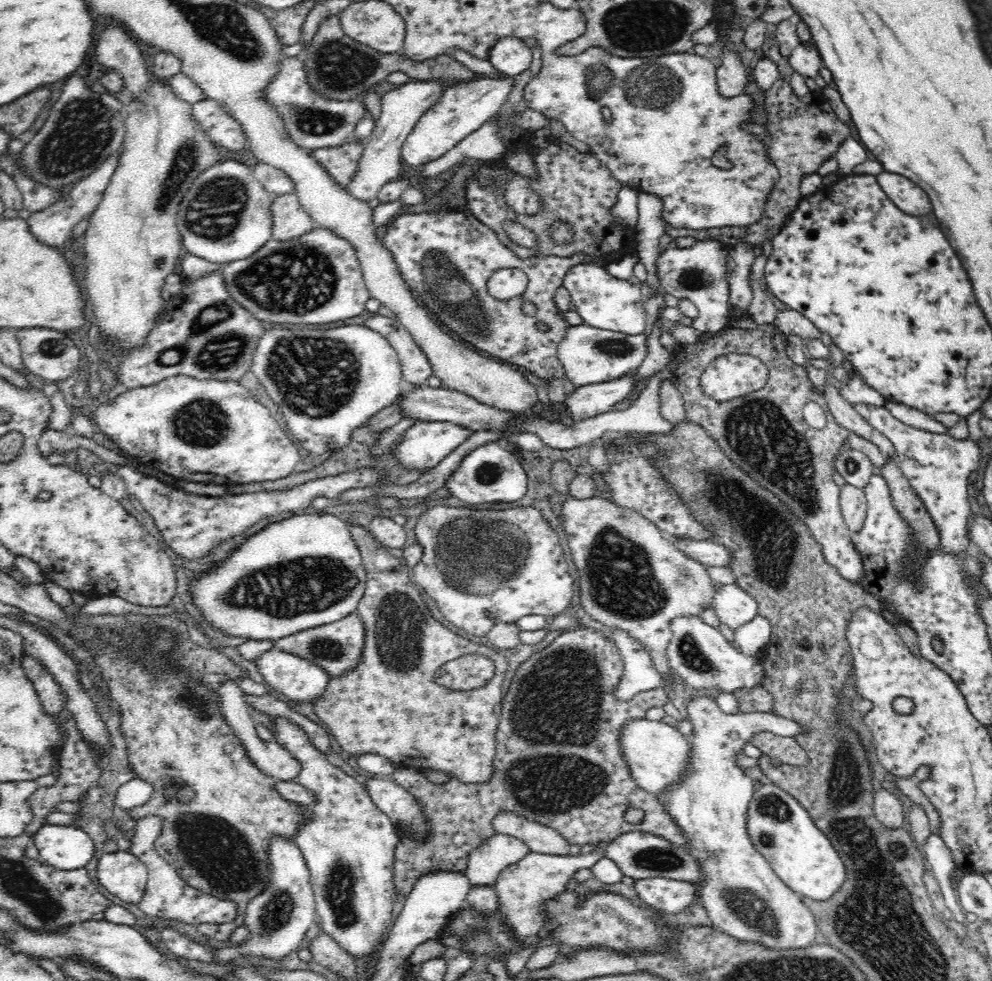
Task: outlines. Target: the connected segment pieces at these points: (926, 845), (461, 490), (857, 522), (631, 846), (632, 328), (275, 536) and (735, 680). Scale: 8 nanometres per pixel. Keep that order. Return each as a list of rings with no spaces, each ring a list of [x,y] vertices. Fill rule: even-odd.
[[[931,833],[931,836],[928,836],[919,848],[925,856],[927,867],[938,879],[944,903],[952,911],[952,920],[962,920],[963,915],[959,910],[960,904],[954,893],[955,881],[952,874],[956,871],[956,866],[954,866],[950,850],[944,845],[941,838],[934,833]]]
[[[491,442],[468,453],[459,467],[445,482],[453,496],[466,504],[490,504],[490,502],[516,502],[527,492],[527,472],[514,455],[504,449],[504,444]]]
[[[846,483],[840,491],[841,514],[852,533],[862,530],[867,515],[867,500],[861,488]]]
[[[634,831],[621,834],[613,842],[604,846],[605,857],[612,859],[622,876],[630,876],[635,880],[662,877],[670,880],[695,883],[700,880],[700,867],[686,846],[672,846],[665,838],[654,834]]]
[[[595,263],[578,264],[564,278],[563,287],[568,290],[571,304],[574,304],[574,310],[587,325],[627,335],[639,335],[646,330],[646,300],[642,298],[639,288],[630,281],[618,279],[610,275],[608,268]]]
[[[309,512],[266,526],[220,568],[193,582],[196,606],[220,632],[249,640],[276,640],[356,612],[365,593],[367,570],[346,523],[333,515]]]
[[[678,617],[671,622],[672,636],[666,646],[670,675],[694,692],[716,690],[732,693],[762,687],[765,675],[758,657],[746,656],[727,641],[720,631],[704,623],[700,617]]]

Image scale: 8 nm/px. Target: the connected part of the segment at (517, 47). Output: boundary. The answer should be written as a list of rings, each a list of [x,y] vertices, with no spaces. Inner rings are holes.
[[[504,37],[490,49],[489,60],[496,70],[509,77],[516,76],[530,68],[532,62],[530,49],[524,39]]]

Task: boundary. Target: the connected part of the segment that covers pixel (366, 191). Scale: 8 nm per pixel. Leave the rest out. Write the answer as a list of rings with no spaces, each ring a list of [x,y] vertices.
[[[434,79],[429,81],[410,80],[398,87],[389,87],[380,92],[381,114],[375,121],[372,137],[367,139],[365,147],[360,156],[356,172],[350,182],[344,185],[350,195],[358,200],[372,200],[378,196],[378,190],[387,181],[394,180],[402,172],[402,160],[400,160],[402,144],[412,132],[414,124],[420,116],[432,107],[432,104],[440,98],[440,94],[446,90],[450,83]]]

